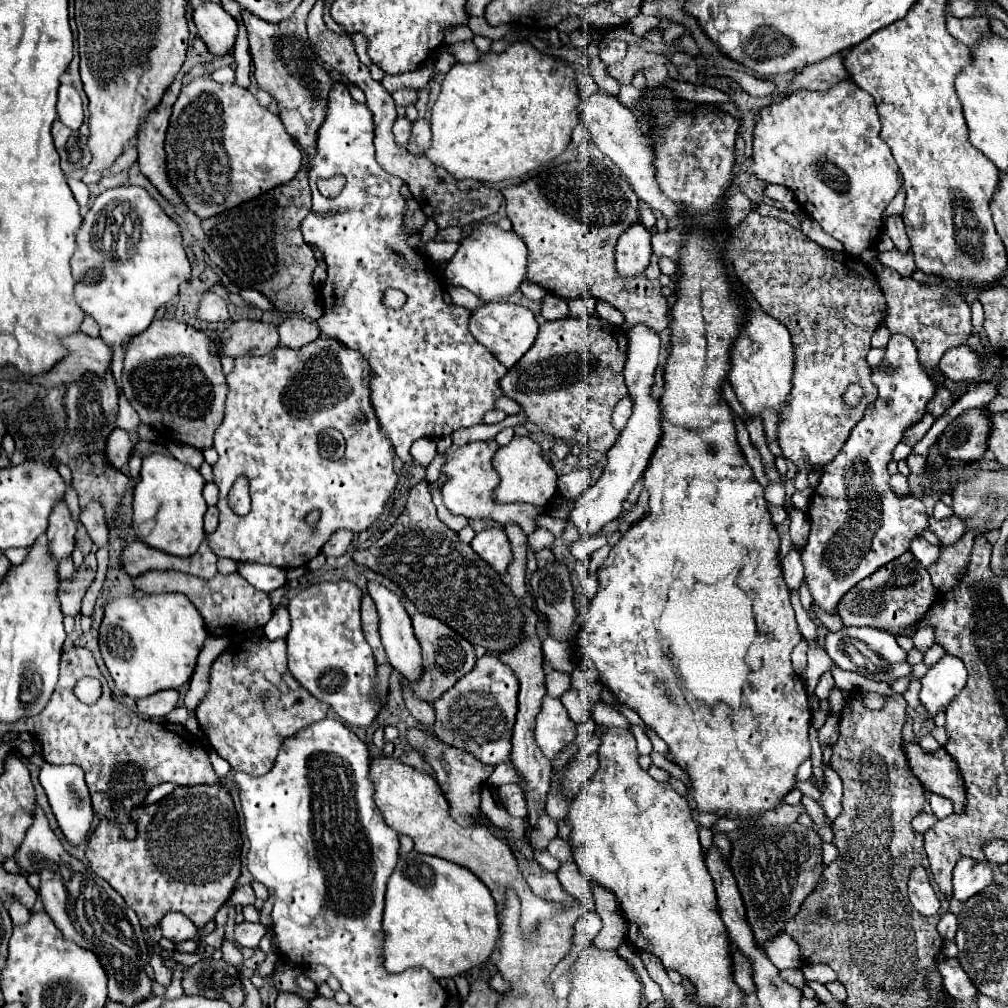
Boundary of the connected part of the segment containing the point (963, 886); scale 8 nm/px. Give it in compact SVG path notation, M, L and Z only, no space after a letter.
M961 858L953 868L953 898L959 902L983 892L993 882L993 874L985 862Z

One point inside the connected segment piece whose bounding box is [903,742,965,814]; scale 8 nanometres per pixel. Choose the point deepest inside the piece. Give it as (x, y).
(938, 772)

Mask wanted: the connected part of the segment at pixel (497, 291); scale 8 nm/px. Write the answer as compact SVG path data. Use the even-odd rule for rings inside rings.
M479 224L473 228L471 236L463 238L459 250L449 260L443 278L445 284L463 286L477 294L483 302L493 302L511 296L519 284L525 280L527 268L527 246L515 232L501 230L497 224Z

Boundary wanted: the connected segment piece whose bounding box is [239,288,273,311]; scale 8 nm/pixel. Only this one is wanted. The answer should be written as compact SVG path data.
M246 288L243 289L239 295L247 302L251 303L257 308L261 309L262 311L271 311L273 310L273 306L271 302L261 294L259 291L255 290L254 288Z

